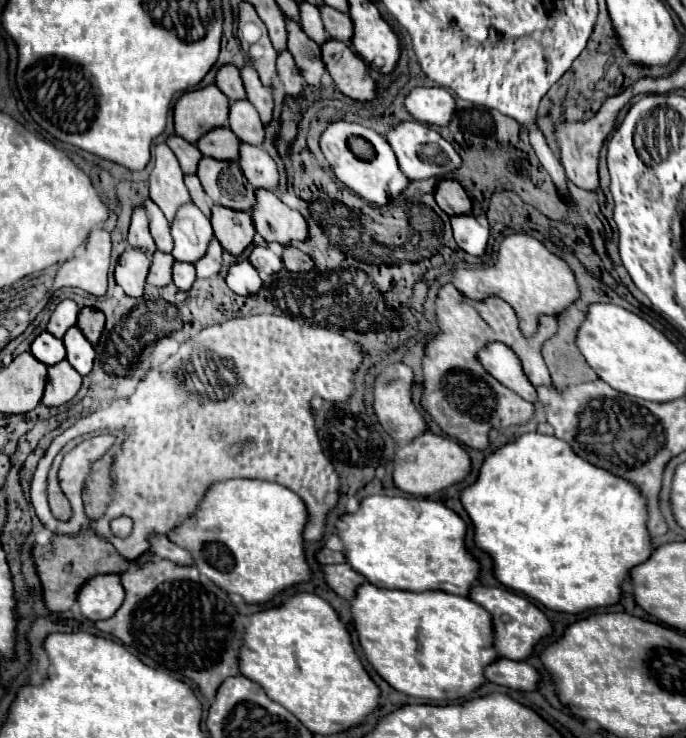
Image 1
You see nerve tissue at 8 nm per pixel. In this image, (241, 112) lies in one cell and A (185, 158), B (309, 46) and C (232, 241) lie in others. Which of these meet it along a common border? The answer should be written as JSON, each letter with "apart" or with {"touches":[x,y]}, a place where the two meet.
{"A":"apart","B":"apart","C":"apart"}

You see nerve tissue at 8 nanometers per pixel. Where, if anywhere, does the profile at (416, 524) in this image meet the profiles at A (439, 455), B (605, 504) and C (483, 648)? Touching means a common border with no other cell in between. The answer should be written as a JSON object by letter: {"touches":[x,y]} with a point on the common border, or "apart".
{"A":{"touches":[419,496]},"B":{"touches":[468,533]},"C":{"touches":[415,591]}}

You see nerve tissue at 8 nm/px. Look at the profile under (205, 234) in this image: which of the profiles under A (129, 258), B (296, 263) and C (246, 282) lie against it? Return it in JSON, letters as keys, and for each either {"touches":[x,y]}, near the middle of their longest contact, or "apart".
{"A":"apart","B":"apart","C":"apart"}

